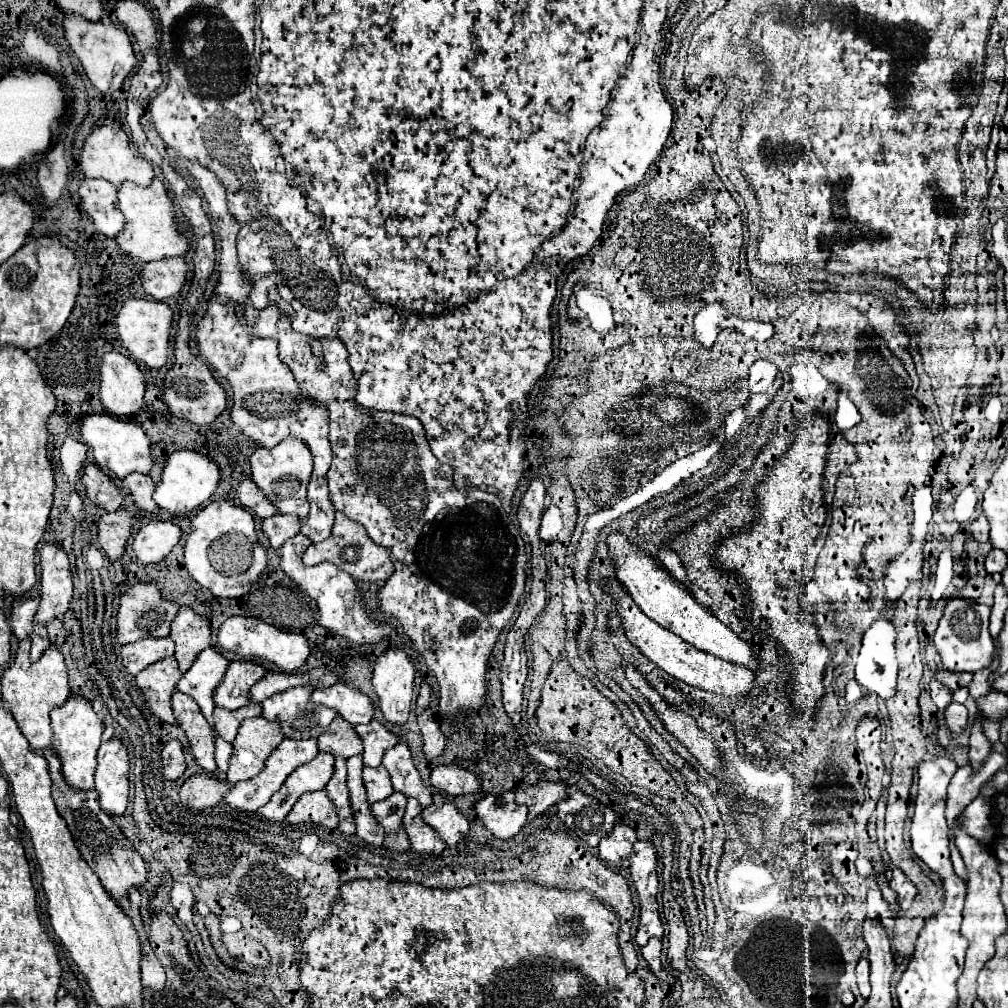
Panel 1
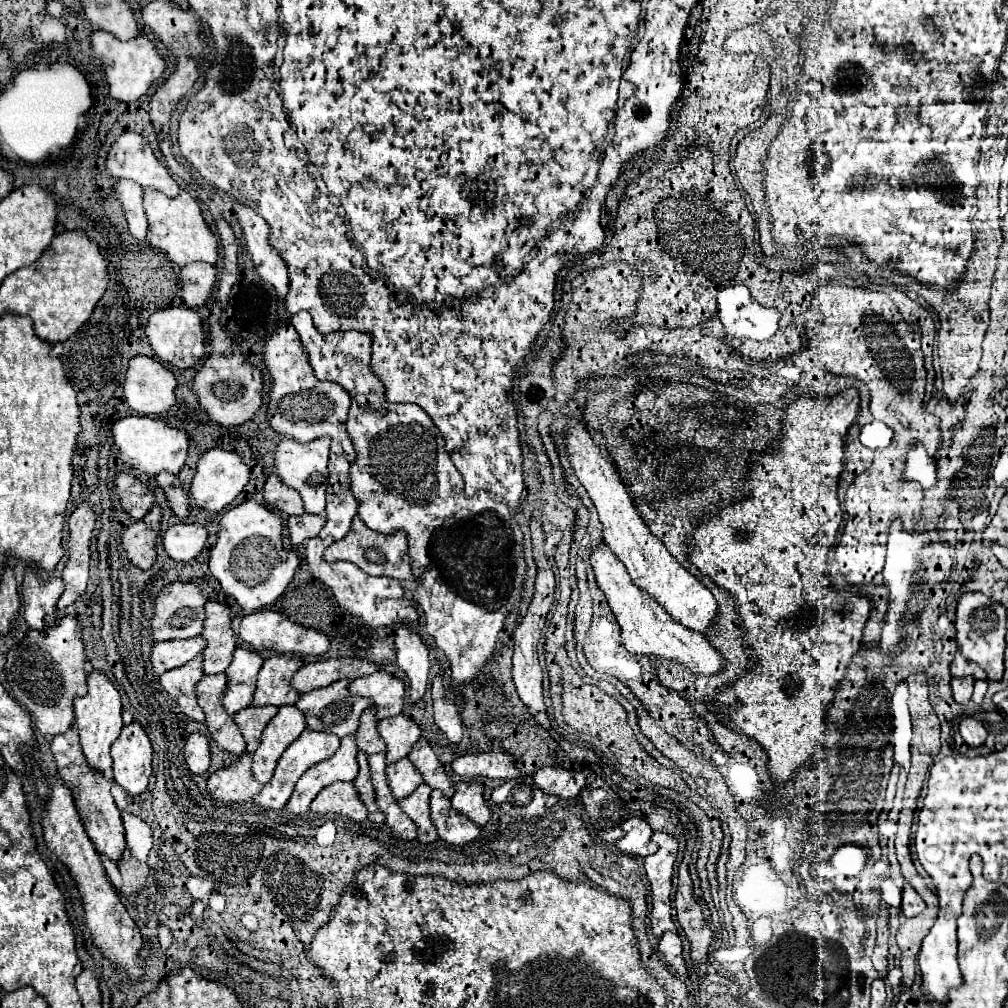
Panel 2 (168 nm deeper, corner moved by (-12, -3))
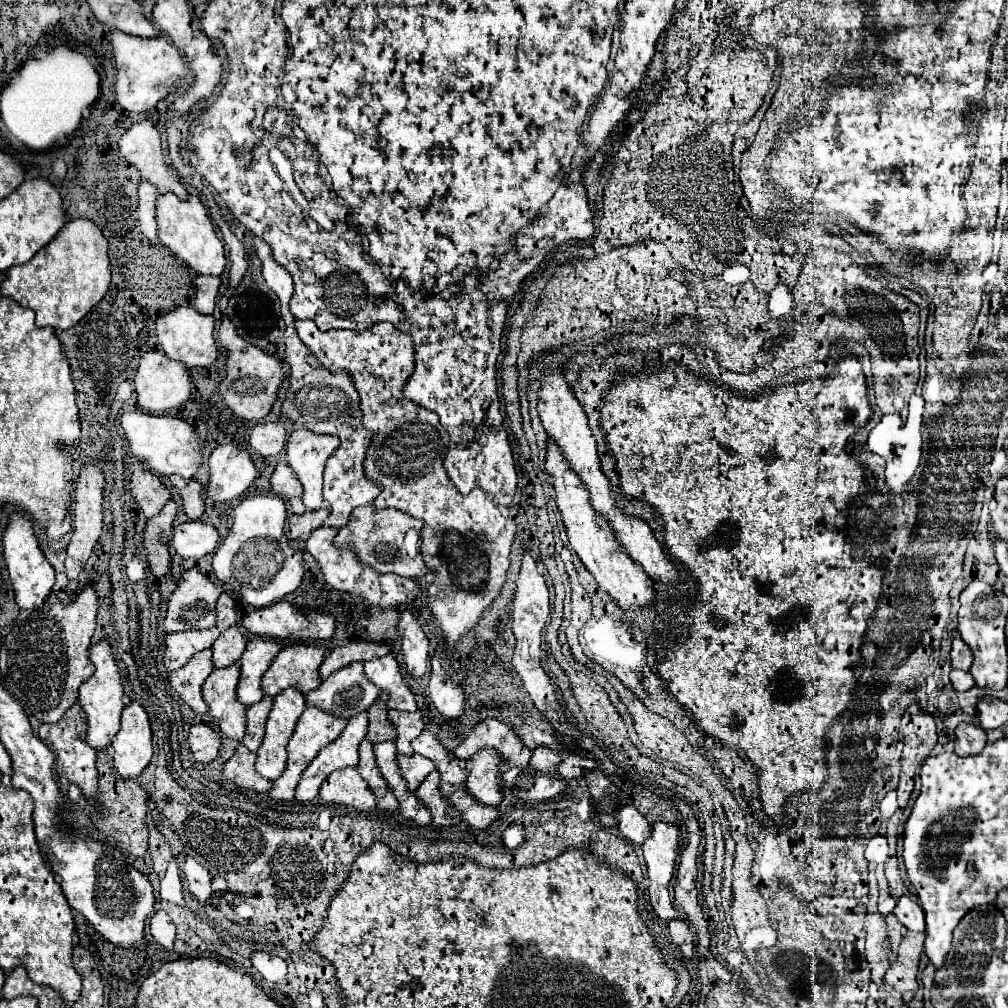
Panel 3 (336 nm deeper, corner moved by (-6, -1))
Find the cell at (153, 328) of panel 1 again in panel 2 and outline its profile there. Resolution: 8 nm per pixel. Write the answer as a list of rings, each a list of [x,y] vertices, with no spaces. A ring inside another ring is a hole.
[[[162,308],[156,310],[148,322],[146,322],[146,336],[150,340],[150,346],[154,350],[154,356],[170,364],[174,368],[192,368],[202,356],[204,356],[204,330],[202,330],[202,318],[196,310],[190,308]]]

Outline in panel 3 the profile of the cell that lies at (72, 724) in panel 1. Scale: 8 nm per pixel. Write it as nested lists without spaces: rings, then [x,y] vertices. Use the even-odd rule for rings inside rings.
[[[102,638],[98,644],[94,644],[90,648],[90,658],[96,666],[94,674],[80,686],[80,696],[78,702],[84,708],[86,716],[88,716],[88,736],[86,742],[96,748],[102,750],[106,748],[112,738],[118,734],[120,730],[120,714],[124,710],[124,686],[122,686],[122,676],[120,676],[120,668],[118,662],[112,654],[112,646],[108,638]]]

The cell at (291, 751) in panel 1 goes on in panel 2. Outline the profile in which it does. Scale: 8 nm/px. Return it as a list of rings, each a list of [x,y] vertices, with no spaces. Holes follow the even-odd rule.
[[[304,730],[304,732],[300,734],[300,738],[294,740],[294,742],[286,748],[286,752],[280,756],[272,780],[270,780],[268,784],[264,784],[264,788],[262,788],[260,794],[254,796],[254,804],[262,806],[262,808],[270,808],[270,810],[280,810],[280,808],[284,808],[284,804],[288,802],[288,798],[290,798],[290,794],[292,794],[292,790],[294,790],[298,778],[300,778],[310,766],[314,766],[314,764],[318,764],[318,762],[330,758],[330,756],[338,750],[338,746],[340,746],[340,738],[334,736],[334,734]]]

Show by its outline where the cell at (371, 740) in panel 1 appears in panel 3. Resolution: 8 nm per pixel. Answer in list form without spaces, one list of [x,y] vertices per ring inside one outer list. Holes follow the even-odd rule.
[[[390,710],[390,720],[394,722],[396,730],[398,730],[398,738],[396,738],[396,748],[398,754],[412,754],[412,740],[418,738],[424,730],[424,720],[422,720],[422,712],[400,712],[400,710]]]

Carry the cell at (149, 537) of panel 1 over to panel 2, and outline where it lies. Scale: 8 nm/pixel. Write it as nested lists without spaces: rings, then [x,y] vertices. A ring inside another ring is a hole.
[[[174,524],[164,532],[162,546],[166,554],[176,562],[188,562],[204,548],[208,532],[198,524]]]

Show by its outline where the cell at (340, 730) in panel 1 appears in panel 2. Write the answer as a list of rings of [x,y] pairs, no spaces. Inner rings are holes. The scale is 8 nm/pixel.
[[[366,708],[360,716],[360,728],[354,734],[358,750],[362,750],[366,754],[384,752],[386,746],[384,746],[384,740],[376,732],[376,724],[378,724],[378,720],[374,718],[374,708]]]

